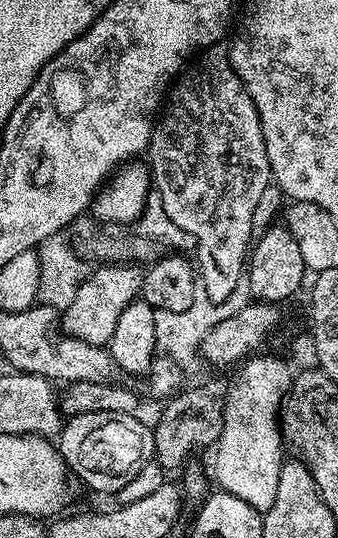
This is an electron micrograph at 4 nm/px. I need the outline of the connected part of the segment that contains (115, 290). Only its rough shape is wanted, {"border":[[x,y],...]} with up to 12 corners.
{"border":[[96,265],[61,311],[62,333],[107,346],[140,297],[142,265]]}

